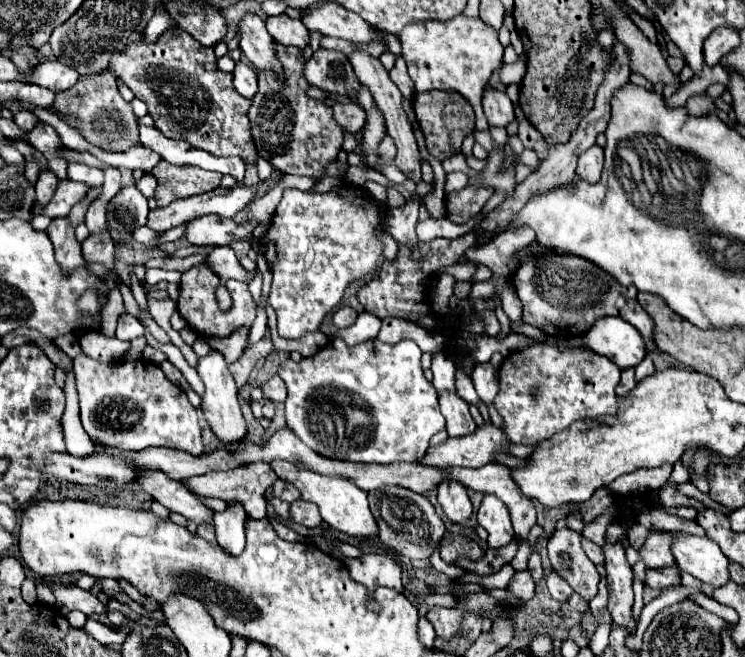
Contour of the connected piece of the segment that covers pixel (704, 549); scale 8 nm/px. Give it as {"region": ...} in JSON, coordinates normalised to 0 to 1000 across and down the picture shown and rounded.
{"region":[[[914,811],[903,823],[903,845],[909,863],[928,872],[933,881],[954,890],[957,896],[973,890],[979,878],[979,851],[968,842],[960,823]]]}

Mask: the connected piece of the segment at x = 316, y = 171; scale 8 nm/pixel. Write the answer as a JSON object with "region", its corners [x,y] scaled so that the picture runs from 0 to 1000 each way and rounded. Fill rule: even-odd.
{"region":[[[369,68],[369,75],[385,120],[383,126],[372,126],[374,120],[369,114],[361,108],[348,108],[348,139],[334,166],[345,233],[377,263],[407,266],[428,275],[436,257],[452,242],[460,218],[460,196],[450,187],[444,163],[409,145],[415,126],[407,117],[404,75],[377,68]]]}

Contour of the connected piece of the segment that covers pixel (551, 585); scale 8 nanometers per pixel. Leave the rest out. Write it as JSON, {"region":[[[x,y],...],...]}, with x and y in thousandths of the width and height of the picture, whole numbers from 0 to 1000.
{"region":[[[745,869],[734,878],[734,896],[737,896],[740,909],[748,912],[748,915],[753,915],[753,918],[758,918],[766,909],[766,903],[769,903],[769,896],[764,893],[764,887],[758,881],[753,881]]]}

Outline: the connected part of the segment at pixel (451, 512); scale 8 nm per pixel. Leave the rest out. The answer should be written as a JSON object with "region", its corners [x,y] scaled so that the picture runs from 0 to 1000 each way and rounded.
{"region":[[[592,735],[587,744],[587,760],[597,778],[597,784],[608,796],[621,796],[632,787],[632,763],[627,756],[627,744],[616,735]]]}

